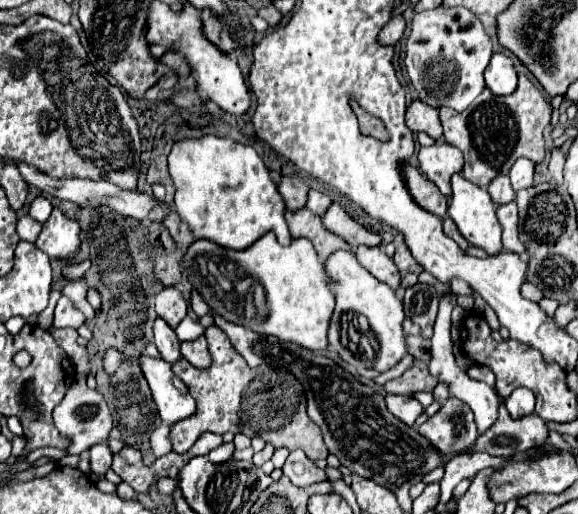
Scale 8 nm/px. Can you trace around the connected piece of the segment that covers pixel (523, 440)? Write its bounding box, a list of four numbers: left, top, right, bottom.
[473,408,549,458]

